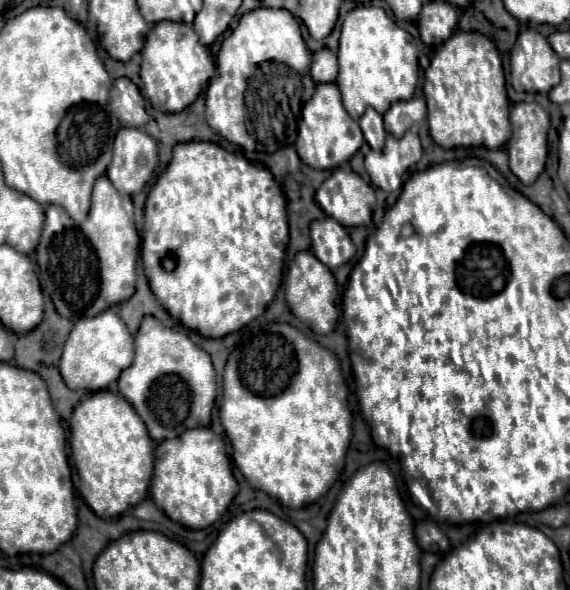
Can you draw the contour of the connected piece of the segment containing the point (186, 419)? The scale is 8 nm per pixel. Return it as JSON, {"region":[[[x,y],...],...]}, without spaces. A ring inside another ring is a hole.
{"region":[[[152,315],[142,319],[134,347],[134,361],[120,373],[118,391],[142,417],[150,437],[164,441],[192,427],[208,427],[216,399],[216,373],[210,355],[196,347],[186,333],[168,329]]]}

